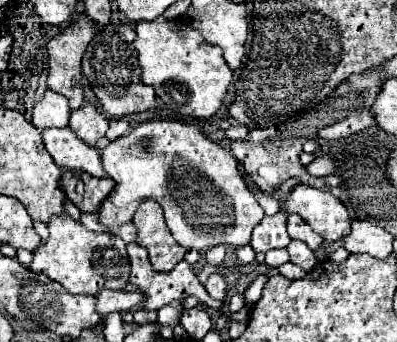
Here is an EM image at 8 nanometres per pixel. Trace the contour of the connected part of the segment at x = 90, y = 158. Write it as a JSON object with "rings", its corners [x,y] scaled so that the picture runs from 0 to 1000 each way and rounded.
{"rings":[[[174,371],[113,377],[108,418],[149,488],[184,494],[184,500],[214,500],[234,518],[270,518],[254,482],[249,436],[224,430],[219,418],[199,412],[199,401],[189,401]]]}

